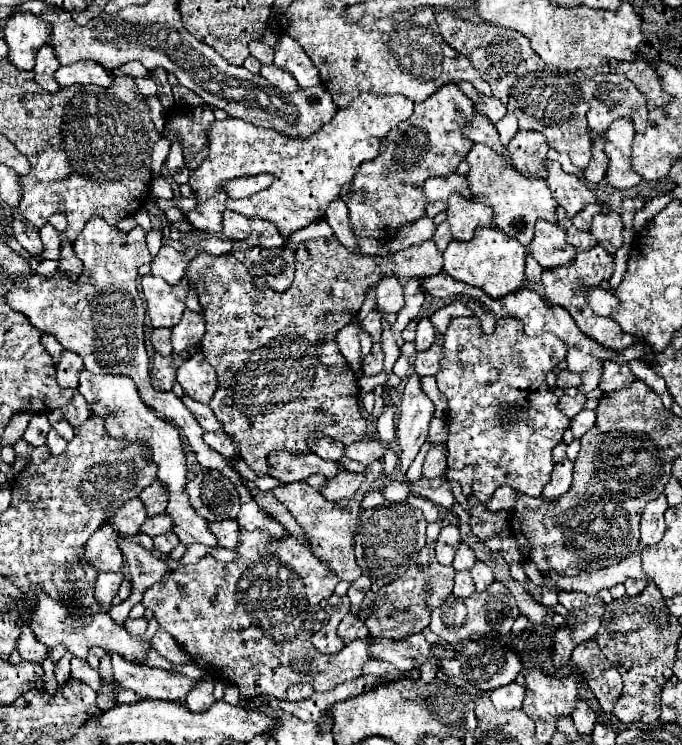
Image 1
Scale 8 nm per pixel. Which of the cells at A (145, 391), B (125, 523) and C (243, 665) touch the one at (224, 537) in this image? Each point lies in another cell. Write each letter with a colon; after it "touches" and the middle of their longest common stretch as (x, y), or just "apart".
A: touches (238, 524)
B: apart
C: touches (238, 539)

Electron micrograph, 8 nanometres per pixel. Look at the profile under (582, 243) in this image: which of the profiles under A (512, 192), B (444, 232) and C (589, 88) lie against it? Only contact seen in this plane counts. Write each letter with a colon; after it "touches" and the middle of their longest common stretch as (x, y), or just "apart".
A: touches (556, 215)
B: apart
C: apart

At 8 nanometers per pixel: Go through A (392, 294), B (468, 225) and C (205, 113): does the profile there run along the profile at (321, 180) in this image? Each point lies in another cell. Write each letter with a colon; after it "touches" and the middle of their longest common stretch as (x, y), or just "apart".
A: apart
B: apart
C: touches (207, 145)

